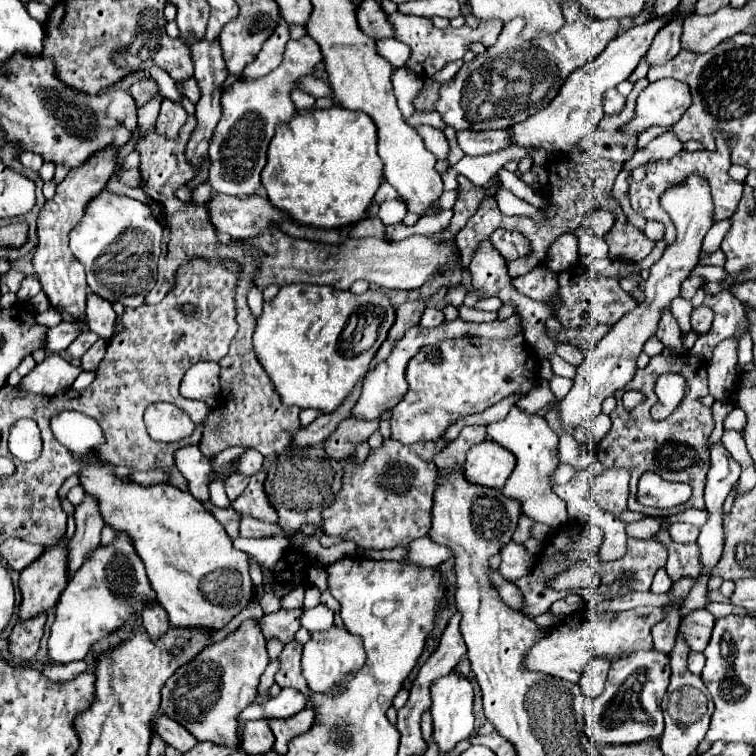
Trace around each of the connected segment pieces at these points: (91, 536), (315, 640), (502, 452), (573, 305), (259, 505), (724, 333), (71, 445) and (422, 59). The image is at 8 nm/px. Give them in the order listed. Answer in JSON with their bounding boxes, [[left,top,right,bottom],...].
[[69,496,103,576],[303,626,365,694],[465,440,515,490],[555,264,639,328],[233,460,277,524],[689,290,749,361],[51,410,103,458],[389,12,503,78]]

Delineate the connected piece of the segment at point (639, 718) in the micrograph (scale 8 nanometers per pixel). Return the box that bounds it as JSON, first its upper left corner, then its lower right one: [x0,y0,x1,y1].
[585,652,669,744]

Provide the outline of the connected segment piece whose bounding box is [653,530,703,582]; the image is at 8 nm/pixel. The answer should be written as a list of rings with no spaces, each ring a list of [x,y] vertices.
[[[661,530],[653,536],[653,540],[661,542],[667,552],[669,552],[669,560],[665,564],[667,574],[677,582],[683,576],[697,576],[703,570],[701,558],[699,558],[699,546],[697,544],[677,544],[671,540],[667,530]]]

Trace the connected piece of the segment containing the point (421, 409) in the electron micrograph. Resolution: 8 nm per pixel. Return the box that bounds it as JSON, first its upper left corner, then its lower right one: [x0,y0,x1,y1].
[391,334,539,444]

